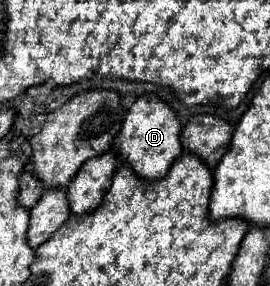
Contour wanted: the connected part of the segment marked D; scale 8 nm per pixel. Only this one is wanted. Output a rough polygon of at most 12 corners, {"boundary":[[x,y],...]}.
{"boundary":[[142,94],[114,138],[140,178],[166,176],[182,154],[182,124]]}

